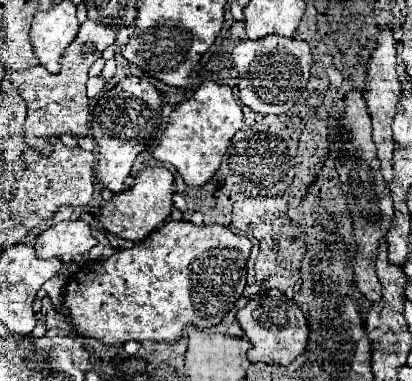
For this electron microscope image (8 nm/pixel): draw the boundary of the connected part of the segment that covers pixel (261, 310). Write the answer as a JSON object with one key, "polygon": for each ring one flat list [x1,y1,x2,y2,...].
{"polygon":[[268,289,266,293,252,297,252,301,238,311,236,319,244,329,244,335,252,343,252,357,248,357,252,363,260,361,290,365,308,345,308,321,304,319,300,307,278,289]]}

